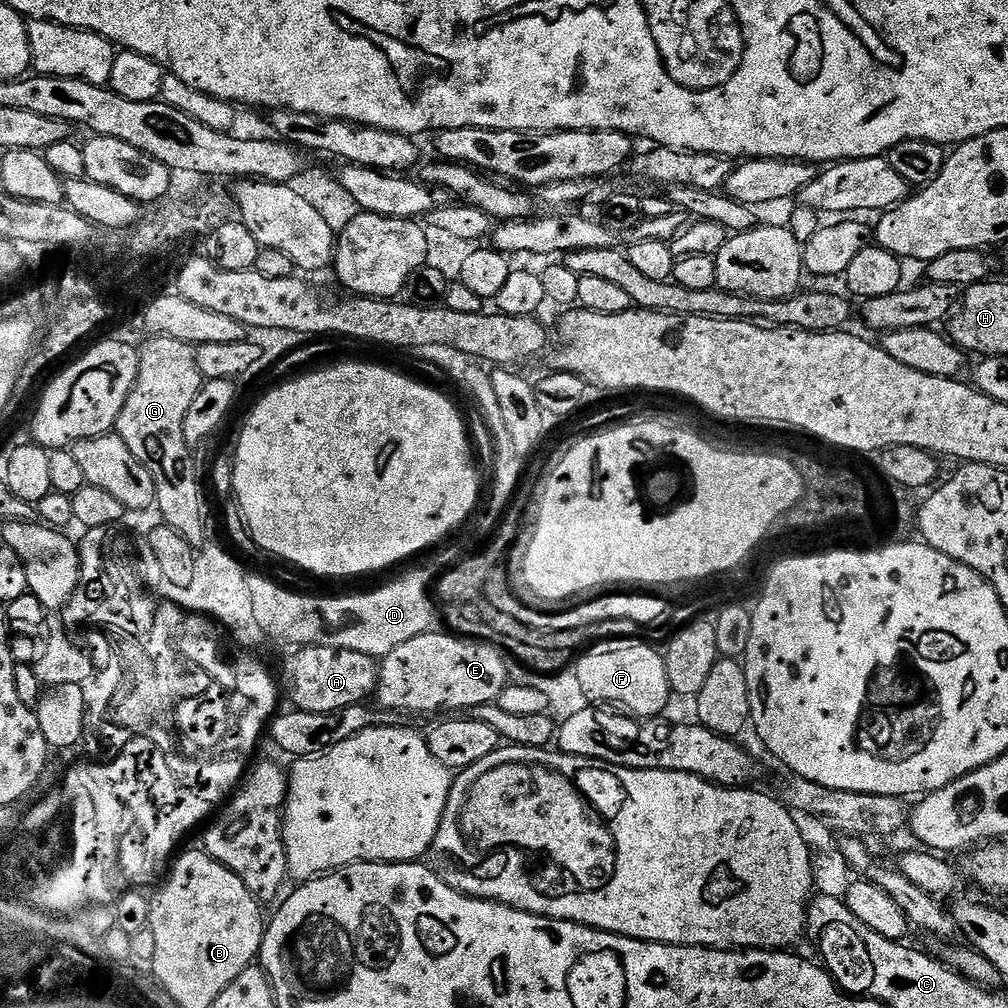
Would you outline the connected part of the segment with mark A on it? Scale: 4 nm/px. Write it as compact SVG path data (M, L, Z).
M300 646L284 660L278 672L278 684L292 699L291 707L301 712L330 714L346 706L363 704L376 691L380 677L377 661L355 650L342 650L330 646Z

